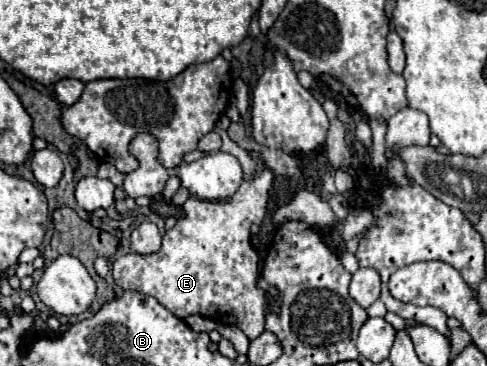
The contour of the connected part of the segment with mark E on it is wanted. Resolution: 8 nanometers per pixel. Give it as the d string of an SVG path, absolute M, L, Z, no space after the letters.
M256 154L252 158L260 164L262 172L252 182L242 182L238 192L230 200L222 202L208 202L198 198L188 198L184 202L186 218L180 218L176 228L168 230L164 234L164 242L158 252L154 254L126 254L122 258L116 258L112 264L112 276L118 286L124 290L136 290L148 296L154 296L164 308L168 308L174 316L186 318L190 314L200 314L206 318L212 318L220 324L238 326L250 340L254 340L258 334L264 332L264 316L268 316L268 298L262 288L258 288L257 274L259 274L260 261L258 253L250 246L250 226L261 223L266 214L268 204L268 190L272 186L274 174L262 166Z

